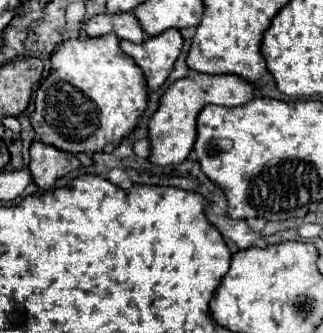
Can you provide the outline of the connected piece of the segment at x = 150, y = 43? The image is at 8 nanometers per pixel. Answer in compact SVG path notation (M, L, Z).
M170 28L160 36L148 38L142 44L120 40L120 48L128 56L132 56L134 62L144 70L150 90L156 90L164 84L164 80L174 68L174 62L182 52L182 46L184 46L184 38L176 28Z

